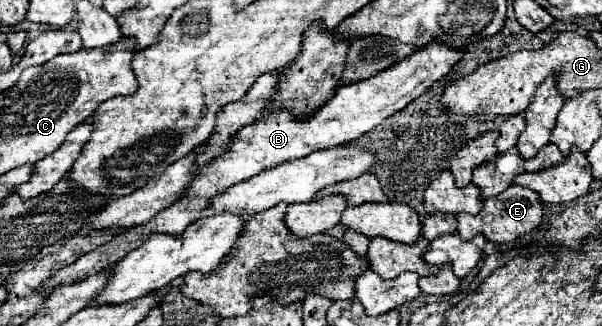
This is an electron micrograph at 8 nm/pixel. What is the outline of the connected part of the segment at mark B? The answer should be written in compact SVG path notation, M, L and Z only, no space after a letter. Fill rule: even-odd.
M430 42L420 52L414 52L410 58L386 68L384 72L378 72L376 76L338 88L334 98L308 120L294 120L288 110L280 110L264 116L258 124L254 122L242 128L240 136L236 136L236 140L232 140L232 144L228 144L228 148L216 160L208 162L208 172L192 180L192 188L188 188L188 196L184 196L184 200L176 200L172 208L164 208L150 222L124 230L116 234L110 242L80 256L74 264L62 268L60 272L56 272L56 276L44 280L40 290L52 290L60 284L74 284L96 272L112 268L124 254L136 250L150 234L182 234L194 220L200 218L200 212L208 208L212 196L222 194L230 186L256 176L256 172L262 172L264 168L274 168L274 164L304 158L310 152L334 148L360 138L362 134L378 126L386 118L386 114L400 112L406 104L416 100L426 88L444 78L460 58L462 50L454 50L442 42Z

